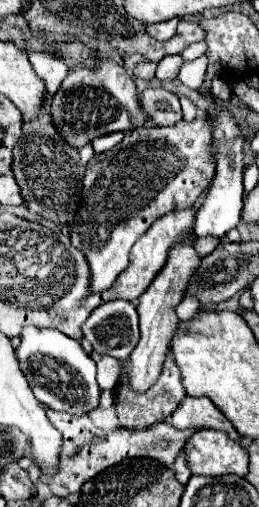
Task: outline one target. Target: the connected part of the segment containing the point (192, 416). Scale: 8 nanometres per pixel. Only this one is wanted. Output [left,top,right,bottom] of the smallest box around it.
[168,396,238,440]

